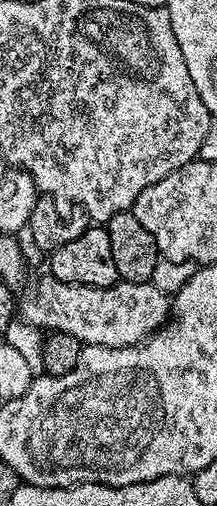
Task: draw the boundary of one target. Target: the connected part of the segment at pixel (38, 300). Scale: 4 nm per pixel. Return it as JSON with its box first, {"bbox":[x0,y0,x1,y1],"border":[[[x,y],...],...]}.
{"bbox":[18,274,170,348],"border":[[[44,274],[41,280],[33,282],[32,292],[19,293],[18,316],[23,323],[33,324],[41,330],[74,334],[74,338],[78,338],[84,346],[129,348],[143,344],[168,323],[170,296],[150,282],[139,284],[120,280],[99,288],[62,282],[55,280],[51,274]]]}

